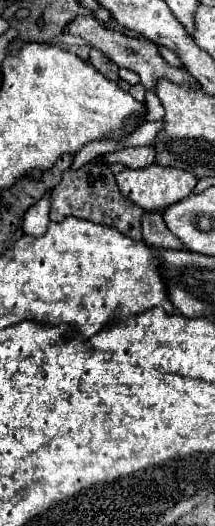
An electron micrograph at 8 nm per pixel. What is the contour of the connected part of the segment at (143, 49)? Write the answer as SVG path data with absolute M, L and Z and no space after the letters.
M79 16L79 18L75 18L75 20L67 26L67 34L85 38L93 48L101 50L101 52L103 52L107 58L111 58L117 66L129 68L131 72L139 74L141 84L143 84L147 90L153 90L159 78L167 78L167 80L171 80L171 82L175 82L175 84L181 84L181 82L195 84L195 78L191 78L191 74L187 74L187 72L181 70L181 68L175 68L175 66L167 64L167 62L159 56L155 42L151 42L151 40L147 40L147 38L131 38L131 36L121 34L121 32L103 28L103 26L101 26L95 18L91 18L91 16Z

